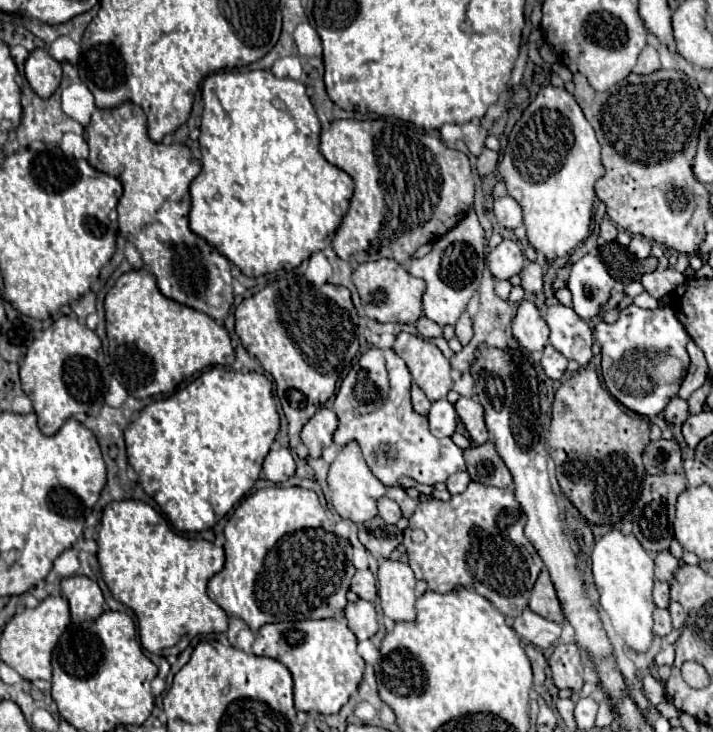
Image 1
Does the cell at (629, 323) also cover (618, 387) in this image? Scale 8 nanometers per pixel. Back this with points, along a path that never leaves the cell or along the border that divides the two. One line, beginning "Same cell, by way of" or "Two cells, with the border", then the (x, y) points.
Same cell, by way of (641, 347), (619, 385)

